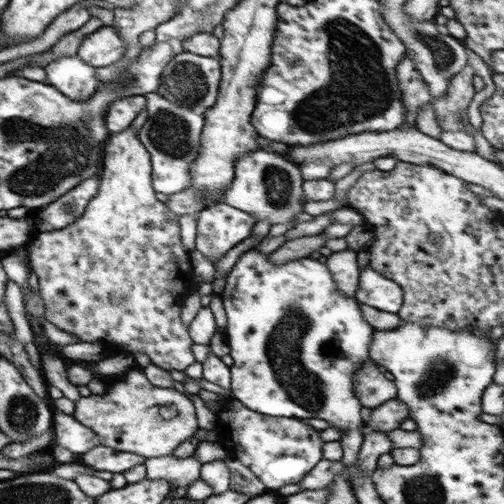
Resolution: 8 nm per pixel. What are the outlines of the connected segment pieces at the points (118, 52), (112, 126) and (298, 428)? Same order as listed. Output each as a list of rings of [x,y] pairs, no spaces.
[[[103,26],[82,40],[77,55],[86,64],[103,67],[121,60],[126,47],[127,42],[112,27]]]
[[[145,95],[127,96],[110,102],[105,112],[106,128],[111,133],[127,129],[146,104]]]
[[[236,398],[226,399],[222,408],[216,412],[216,418],[213,429],[216,441],[222,443],[233,458],[250,468],[262,480],[263,488],[282,488],[287,484],[299,483],[323,459],[324,442],[320,438],[320,432],[313,426],[306,425],[306,420],[262,415],[248,409]]]

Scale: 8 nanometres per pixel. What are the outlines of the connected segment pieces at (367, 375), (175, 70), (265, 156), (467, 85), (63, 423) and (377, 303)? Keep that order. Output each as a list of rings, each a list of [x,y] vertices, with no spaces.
[[[368,360],[356,374],[354,392],[356,392],[364,412],[396,399],[398,394],[394,382],[379,372],[377,365],[372,360]]]
[[[183,51],[168,61],[161,74],[161,87],[156,93],[174,104],[192,108],[194,112],[204,113],[207,108],[214,106],[218,96],[221,79],[221,66],[217,57],[197,55]]]
[[[263,149],[242,155],[235,163],[235,177],[223,194],[223,202],[251,214],[257,221],[269,220],[272,225],[295,220],[297,214],[304,212],[304,180],[299,168],[284,156]]]
[[[467,63],[458,74],[449,80],[452,90],[446,91],[443,97],[433,102],[435,118],[437,122],[441,122],[439,126],[443,131],[466,131],[462,122],[459,122],[459,118],[461,118],[461,112],[467,110],[472,97],[476,94],[473,87],[474,73],[474,69]]]
[[[50,399],[50,407],[53,411],[52,428],[54,428],[54,444],[67,448],[77,456],[83,455],[91,448],[102,443],[100,436],[94,430],[82,425],[72,415],[65,415],[53,406]]]
[[[369,264],[360,269],[355,298],[384,312],[397,313],[403,305],[404,289]]]

